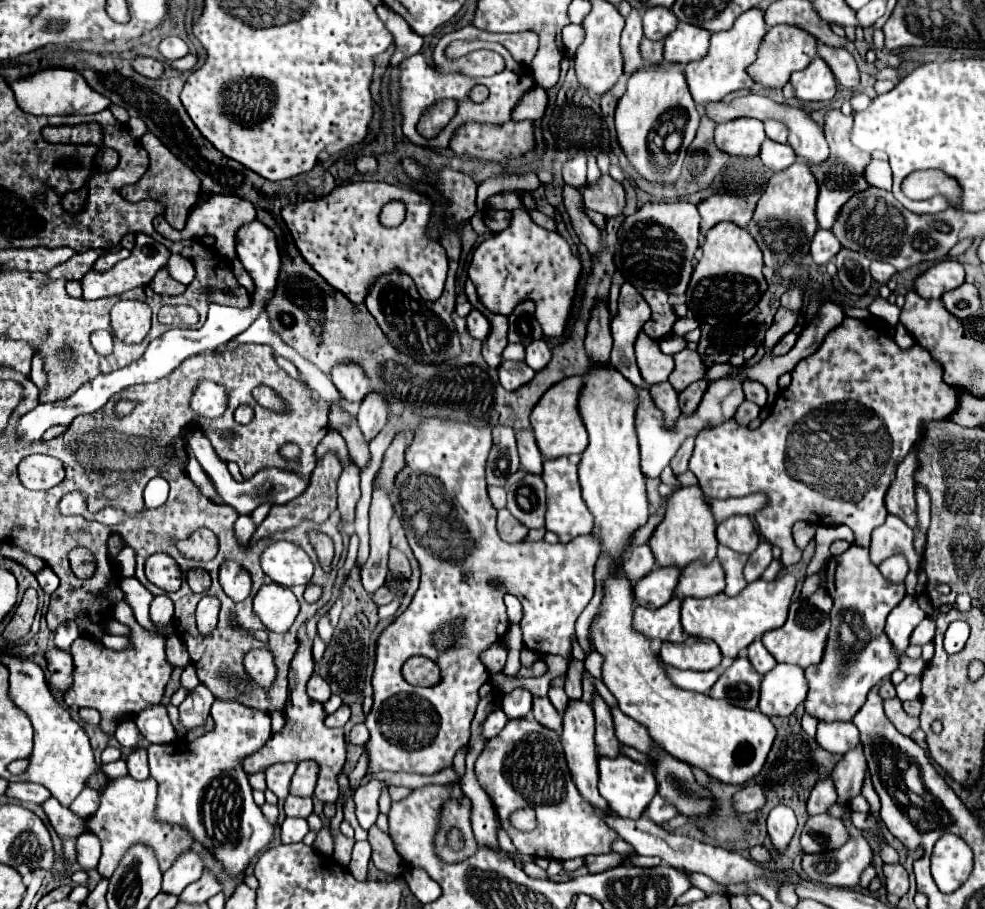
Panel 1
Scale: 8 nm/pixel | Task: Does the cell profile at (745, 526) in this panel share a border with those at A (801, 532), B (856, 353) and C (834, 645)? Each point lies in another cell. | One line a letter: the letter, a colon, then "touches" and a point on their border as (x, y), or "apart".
A: apart
B: touches (756, 528)
C: apart

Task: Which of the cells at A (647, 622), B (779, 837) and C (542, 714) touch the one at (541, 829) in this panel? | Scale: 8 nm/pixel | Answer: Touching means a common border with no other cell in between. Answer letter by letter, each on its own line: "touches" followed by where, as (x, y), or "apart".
A: apart
B: apart
C: touches (543, 726)

